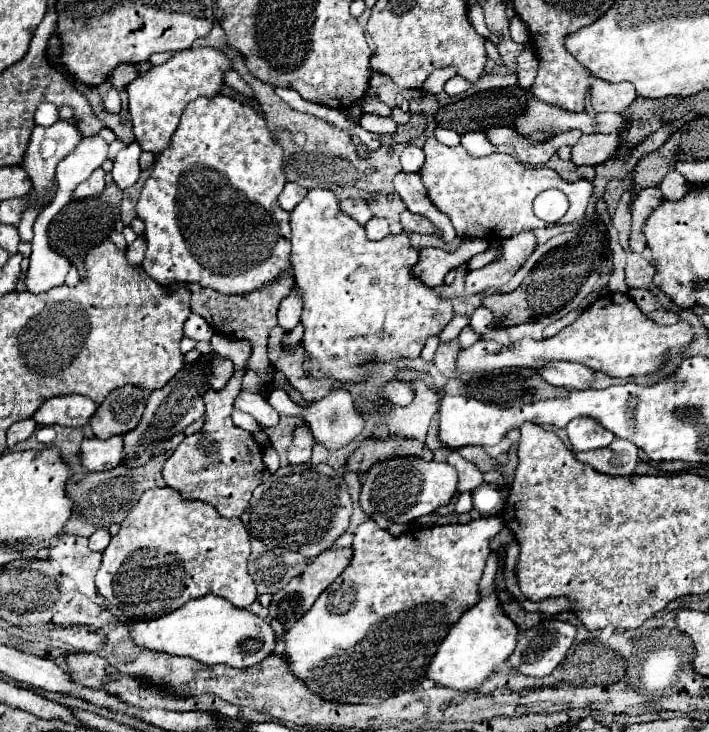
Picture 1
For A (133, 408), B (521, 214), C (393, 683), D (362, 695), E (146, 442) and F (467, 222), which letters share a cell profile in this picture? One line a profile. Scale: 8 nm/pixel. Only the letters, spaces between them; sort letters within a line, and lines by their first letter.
A
B F
C D
E

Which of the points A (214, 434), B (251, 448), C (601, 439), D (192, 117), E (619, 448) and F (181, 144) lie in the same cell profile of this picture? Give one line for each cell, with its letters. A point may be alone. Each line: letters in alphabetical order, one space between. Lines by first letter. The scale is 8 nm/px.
A B
C
D F
E

